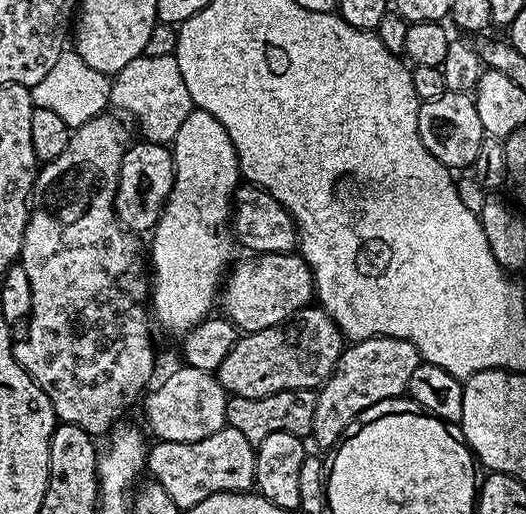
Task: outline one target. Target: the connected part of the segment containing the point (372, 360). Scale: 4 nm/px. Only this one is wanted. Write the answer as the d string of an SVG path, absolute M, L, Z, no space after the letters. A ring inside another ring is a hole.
M372 337L346 344L339 363L333 368L333 374L316 390L312 440L317 440L319 448L332 450L344 437L350 423L363 411L367 411L367 407L383 399L406 396L407 379L411 379L415 367L421 362L417 348L403 339Z

